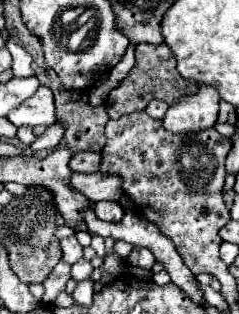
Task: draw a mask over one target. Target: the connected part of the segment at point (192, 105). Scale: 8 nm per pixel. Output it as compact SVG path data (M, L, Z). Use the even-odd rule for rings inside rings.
M199 84L193 96L183 96L169 106L163 126L169 132L195 132L211 128L217 122L221 96L213 86Z

